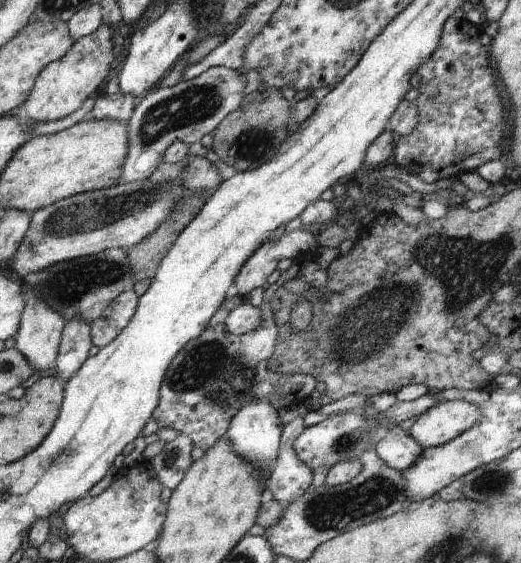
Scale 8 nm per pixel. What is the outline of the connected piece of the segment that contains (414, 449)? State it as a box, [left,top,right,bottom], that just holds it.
[375,426,425,472]

